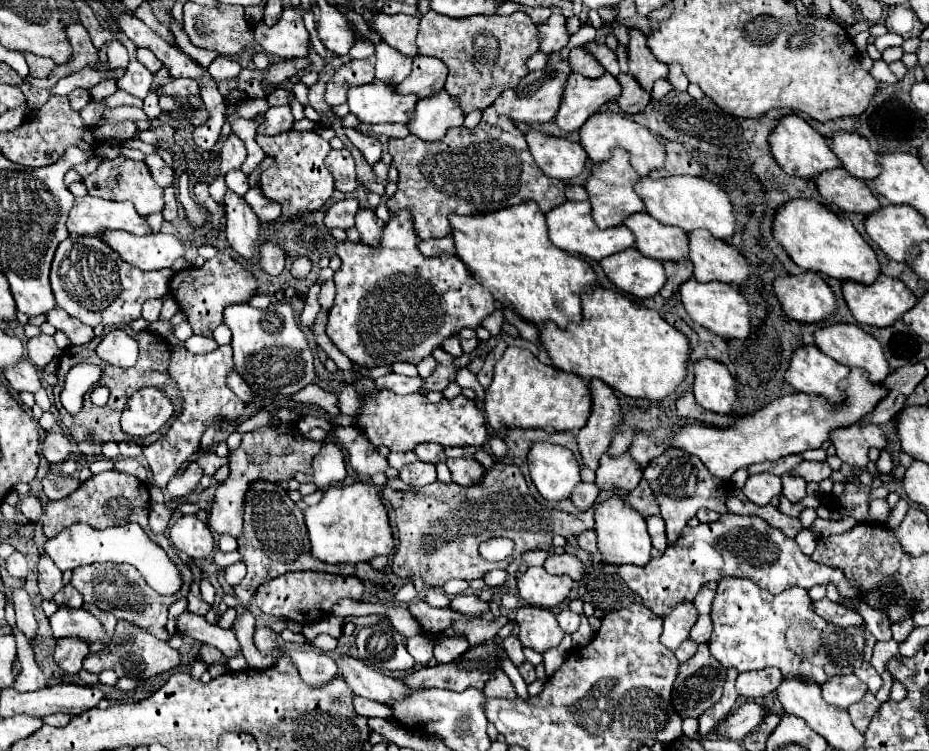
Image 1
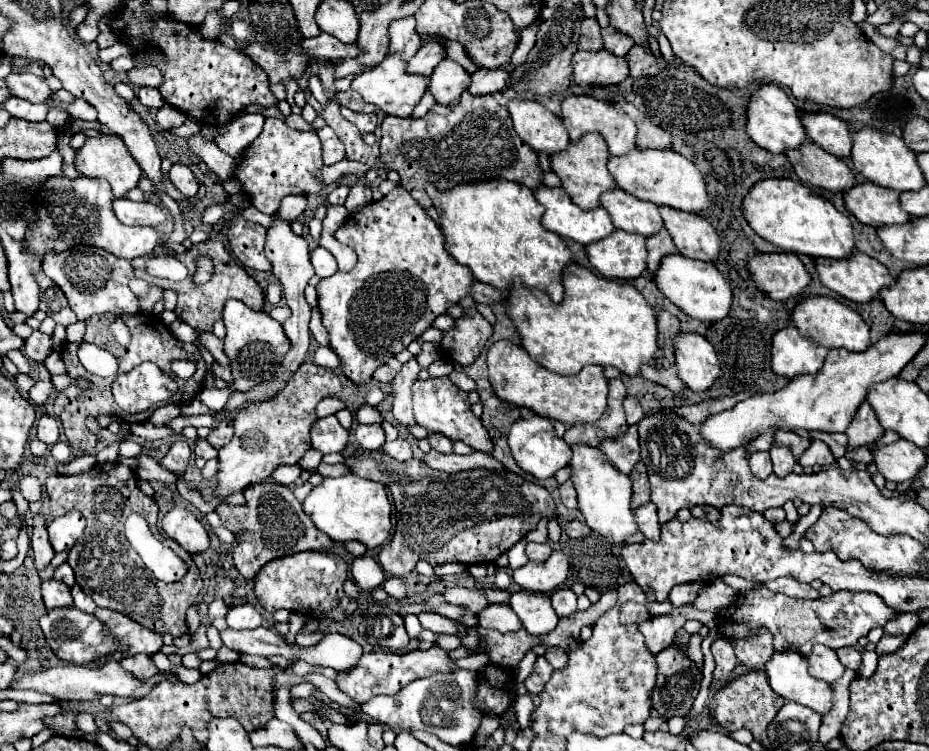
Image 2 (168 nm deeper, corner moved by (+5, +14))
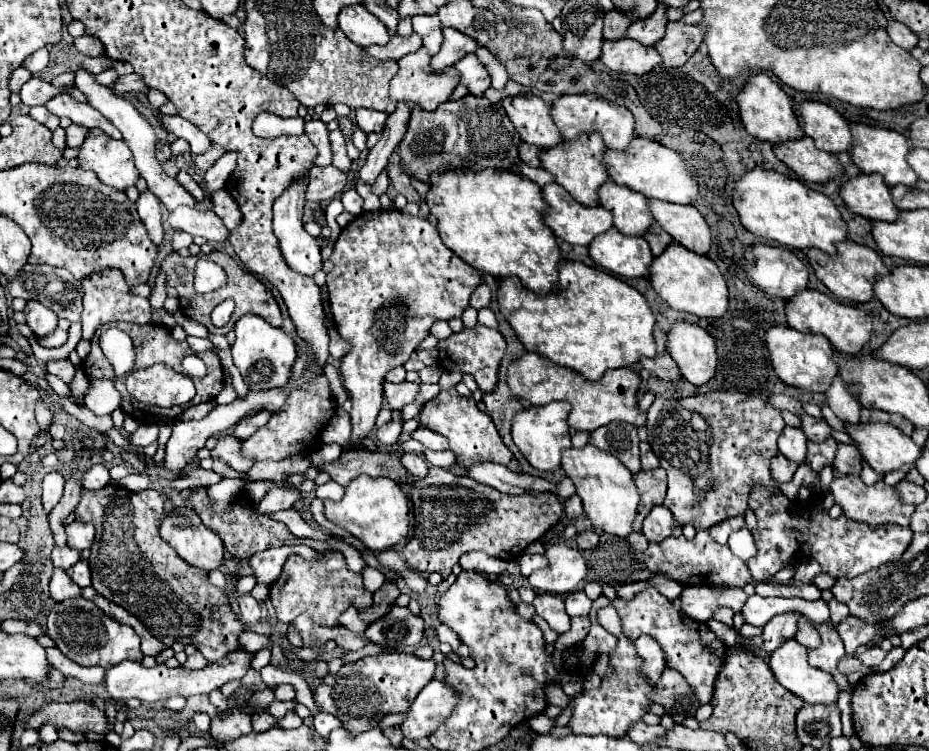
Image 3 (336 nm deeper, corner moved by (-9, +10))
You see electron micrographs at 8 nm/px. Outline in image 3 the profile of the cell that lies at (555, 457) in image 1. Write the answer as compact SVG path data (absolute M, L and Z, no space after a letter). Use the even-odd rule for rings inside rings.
M552 401L542 407L528 407L514 417L512 423L512 439L518 445L520 453L526 461L538 471L556 471L560 469L560 455L564 449L570 449L570 433L568 433L568 413L570 403L566 401Z

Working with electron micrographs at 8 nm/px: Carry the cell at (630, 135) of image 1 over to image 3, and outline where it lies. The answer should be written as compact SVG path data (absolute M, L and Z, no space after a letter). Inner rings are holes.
M562 95L552 105L552 119L566 139L576 139L582 133L598 131L604 137L608 149L624 151L634 139L634 115L626 107L618 107L606 99L592 95Z

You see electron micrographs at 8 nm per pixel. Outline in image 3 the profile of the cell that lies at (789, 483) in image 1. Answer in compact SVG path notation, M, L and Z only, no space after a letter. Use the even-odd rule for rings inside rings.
M786 427L778 439L778 449L780 453L796 463L802 465L806 461L806 435L802 433L802 429L794 429L794 427Z

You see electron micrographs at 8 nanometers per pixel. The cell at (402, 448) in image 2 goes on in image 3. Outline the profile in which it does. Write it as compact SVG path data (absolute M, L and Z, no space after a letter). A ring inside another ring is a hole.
M404 453L402 455L402 465L416 477L424 477L428 473L428 461L424 455L416 453Z

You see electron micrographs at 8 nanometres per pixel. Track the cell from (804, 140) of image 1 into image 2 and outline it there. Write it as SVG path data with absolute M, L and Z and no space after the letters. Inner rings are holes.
M760 85L746 101L746 133L758 147L770 153L786 153L788 149L794 149L808 141L808 135L804 133L798 119L798 109L776 85Z

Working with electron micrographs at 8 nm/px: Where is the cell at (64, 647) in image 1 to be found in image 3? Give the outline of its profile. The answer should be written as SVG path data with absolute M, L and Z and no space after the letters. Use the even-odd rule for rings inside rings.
M84 597L78 599L66 599L62 603L56 603L48 615L48 631L46 635L56 643L56 647L74 663L78 665L100 665L104 669L110 669L118 665L124 659L130 661L142 661L140 651L140 637L130 629L128 625L122 625L114 619L110 619L106 613L98 609L94 601L86 601Z

